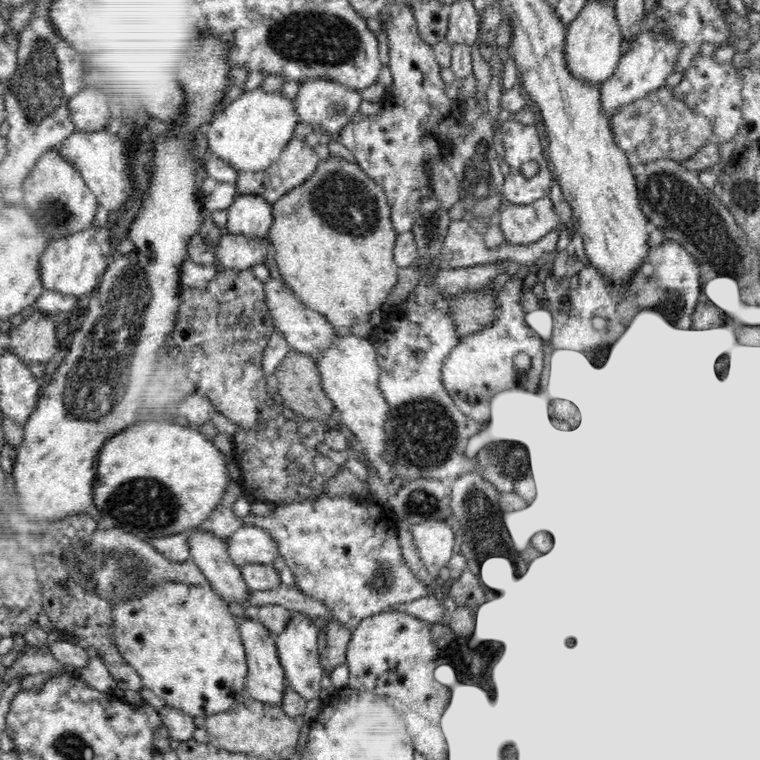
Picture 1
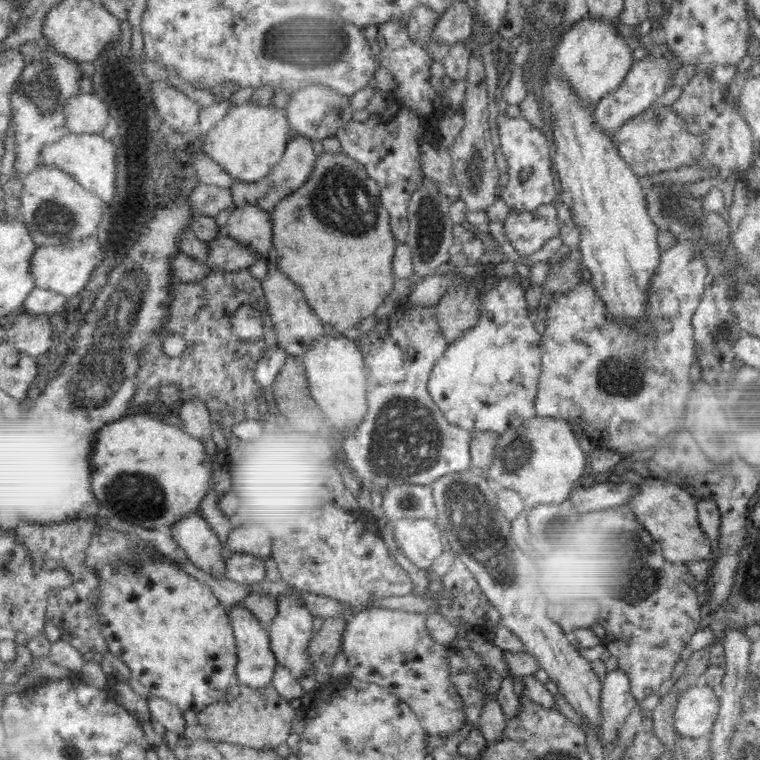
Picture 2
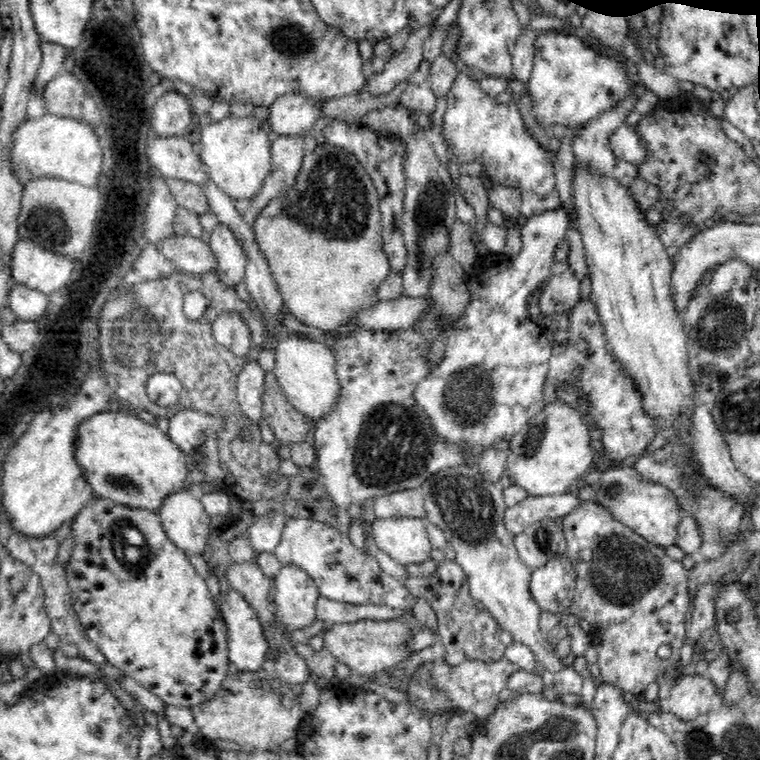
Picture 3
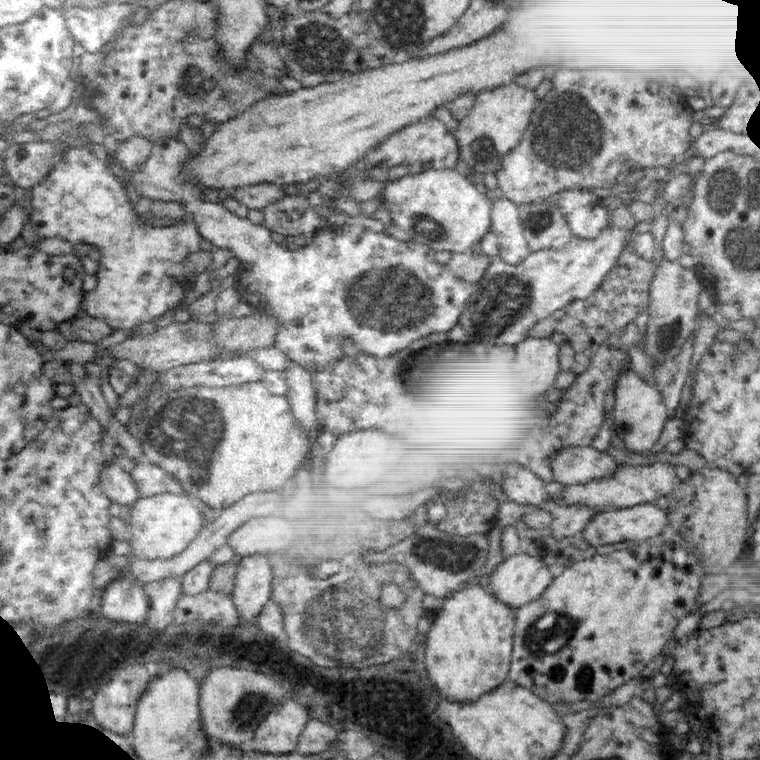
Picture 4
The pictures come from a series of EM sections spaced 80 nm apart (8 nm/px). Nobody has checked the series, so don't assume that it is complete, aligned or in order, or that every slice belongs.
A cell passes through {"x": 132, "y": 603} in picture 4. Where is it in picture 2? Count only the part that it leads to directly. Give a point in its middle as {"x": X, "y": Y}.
{"x": 182, "y": 113}

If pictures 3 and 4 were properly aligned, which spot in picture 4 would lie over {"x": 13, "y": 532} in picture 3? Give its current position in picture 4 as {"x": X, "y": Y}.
{"x": 549, "y": 748}

